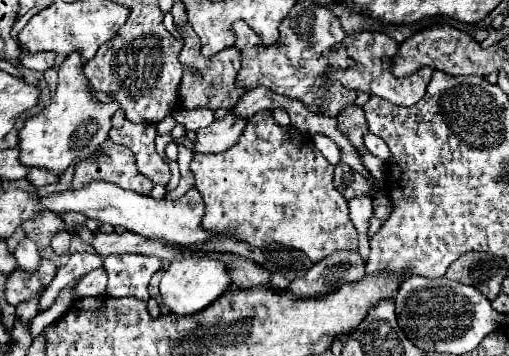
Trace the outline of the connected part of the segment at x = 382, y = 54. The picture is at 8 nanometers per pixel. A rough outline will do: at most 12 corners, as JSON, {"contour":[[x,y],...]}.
{"contour":[[357,32],[341,42],[361,68],[329,78],[397,106],[425,96],[431,68],[395,78],[397,42],[383,32]]}

